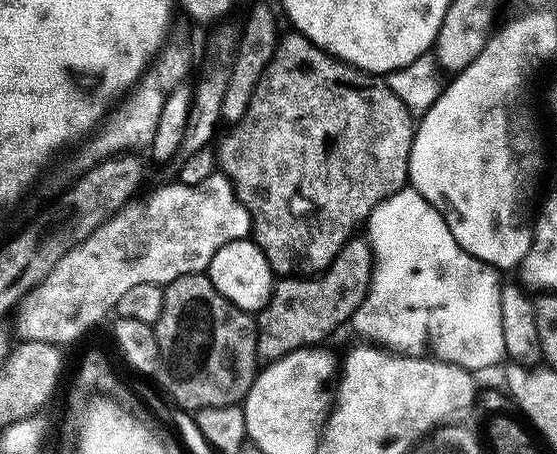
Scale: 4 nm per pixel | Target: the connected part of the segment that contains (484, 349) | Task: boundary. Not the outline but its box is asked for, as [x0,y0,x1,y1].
[352,188,503,372]

